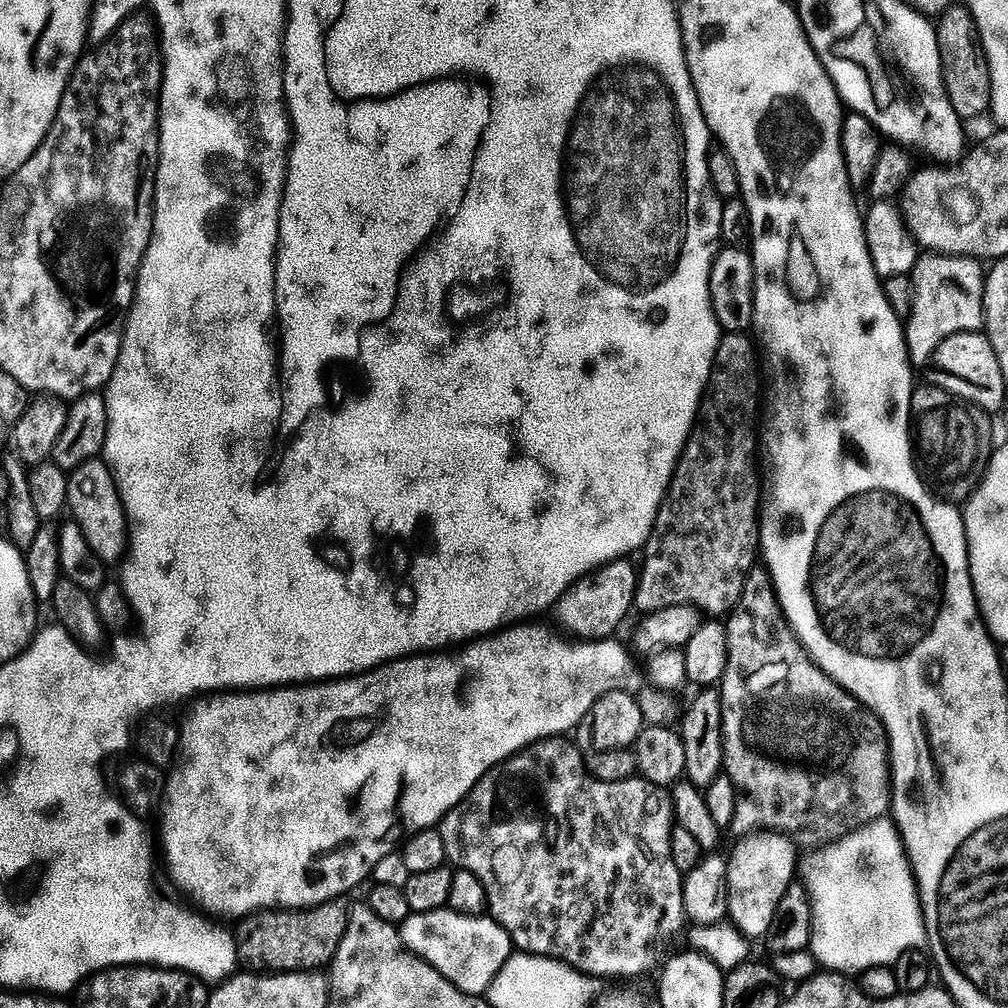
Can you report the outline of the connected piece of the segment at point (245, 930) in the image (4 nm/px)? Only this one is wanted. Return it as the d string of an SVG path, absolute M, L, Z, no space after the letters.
M343 899L328 900L312 908L261 910L245 916L234 928L236 955L256 974L315 972L331 965L342 938L348 932L349 905Z

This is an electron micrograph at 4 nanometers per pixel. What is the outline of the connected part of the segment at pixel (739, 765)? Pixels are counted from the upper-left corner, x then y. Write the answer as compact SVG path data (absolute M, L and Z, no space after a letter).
M757 566L752 569L738 606L727 617L726 627L728 629L728 661L726 674L718 685L724 715L723 771L736 783L737 789L743 795L745 792L753 800L751 803L754 807L762 810L763 827L788 837L797 849L819 850L836 843L843 836L849 836L852 832L865 828L875 820L885 819L892 807L892 766L888 751L888 735L884 732L884 726L876 716L861 705L859 700L855 700L844 688L830 679L802 647L800 639L797 638L783 610L780 609L780 599L776 597L776 590L772 586L772 577L768 575L767 567Z

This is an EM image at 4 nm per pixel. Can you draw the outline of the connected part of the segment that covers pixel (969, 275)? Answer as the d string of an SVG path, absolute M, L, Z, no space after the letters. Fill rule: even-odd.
M928 254L917 259L910 275L916 287L914 310L906 320L908 358L913 365L924 364L948 338L959 332L980 332L984 323L986 272L981 261L967 256Z

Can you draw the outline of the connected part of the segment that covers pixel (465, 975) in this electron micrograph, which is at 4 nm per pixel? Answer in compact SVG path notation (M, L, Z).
M451 910L417 912L409 916L406 923L399 925L399 930L404 945L413 954L422 957L430 966L434 966L434 970L438 970L438 974L445 976L455 988L468 992L471 996L487 993L488 987L494 982L504 963L514 954L514 945L506 930L487 915L463 916Z

